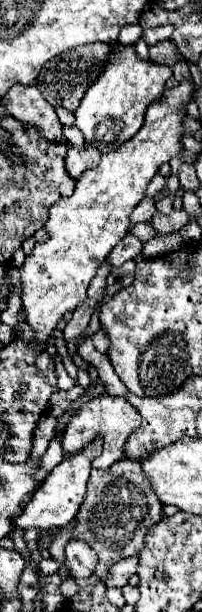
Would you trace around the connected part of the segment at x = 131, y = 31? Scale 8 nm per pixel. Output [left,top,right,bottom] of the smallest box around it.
[119,25,141,45]

